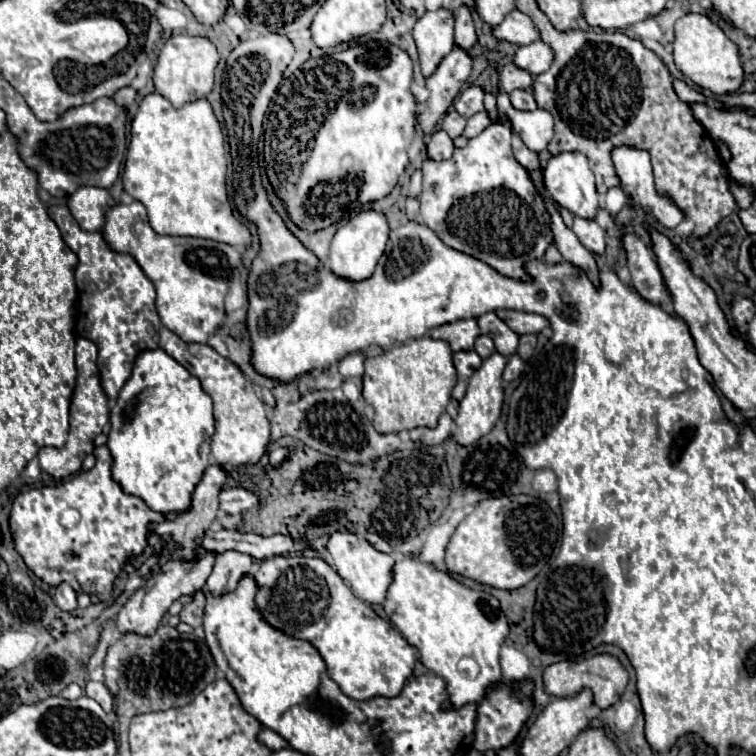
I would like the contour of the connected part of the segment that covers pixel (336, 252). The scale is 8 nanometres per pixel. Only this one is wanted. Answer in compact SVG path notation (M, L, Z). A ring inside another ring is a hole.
M360 211L354 215L346 225L342 225L330 245L330 257L328 267L336 277L348 279L348 281L364 281L374 273L374 267L378 259L384 253L388 241L388 221L378 211Z

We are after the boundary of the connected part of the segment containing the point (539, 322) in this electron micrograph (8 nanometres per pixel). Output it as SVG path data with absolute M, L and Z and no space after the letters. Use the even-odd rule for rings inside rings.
M500 309L496 311L496 315L518 335L524 335L524 333L534 333L538 335L544 327L548 327L548 319L542 317L542 315L536 315L536 313L522 313L522 311L506 311L506 309Z

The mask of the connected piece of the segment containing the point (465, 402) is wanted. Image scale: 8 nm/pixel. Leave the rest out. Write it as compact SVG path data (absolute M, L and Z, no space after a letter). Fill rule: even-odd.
M492 353L488 359L484 359L482 367L474 373L474 377L470 377L468 389L464 399L458 405L458 417L456 417L456 429L452 433L452 437L456 439L456 443L460 445L472 445L476 443L480 437L484 437L494 423L500 417L500 409L502 409L502 371L506 367L506 357L500 353Z

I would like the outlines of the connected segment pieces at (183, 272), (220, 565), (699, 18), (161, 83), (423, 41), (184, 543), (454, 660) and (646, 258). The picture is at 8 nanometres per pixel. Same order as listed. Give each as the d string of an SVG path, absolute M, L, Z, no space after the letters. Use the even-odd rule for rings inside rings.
M140 201L130 205L112 205L106 211L102 235L112 251L132 255L146 277L154 283L156 311L162 319L162 325L184 341L206 343L226 315L224 297L232 269L240 265L242 255L232 245L210 239L158 235L150 227L146 219L146 207Z
M238 551L218 553L214 561L214 569L206 579L202 591L214 597L234 591L238 581L250 573L250 567L252 567L252 557L246 553L238 553Z
M698 13L682 15L674 25L672 47L674 47L672 55L676 69L698 87L722 95L722 93L734 93L742 85L744 71L740 65L738 47L706 15L698 15Z
M174 35L170 37L156 61L154 67L154 87L156 93L166 97L176 109L184 103L196 101L212 91L214 87L214 69L218 65L218 51L206 37L190 37L190 35Z
M446 9L426 11L414 25L414 41L420 59L420 71L430 77L440 61L454 49L454 15Z
M210 465L204 473L204 477L200 479L200 483L196 485L194 493L192 493L192 505L188 511L184 511L182 515L178 515L172 523L152 523L150 528L154 534L170 535L172 541L176 543L176 559L178 561L186 561L186 563L194 563L200 557L200 543L202 537L206 533L206 529L212 525L212 521L218 515L218 491L224 487L226 475L222 471L220 465Z
M404 557L394 565L394 581L388 587L384 611L404 639L418 649L424 667L446 681L446 697L452 709L468 703L478 705L486 691L502 681L498 653L510 627L496 597L460 585L430 563ZM464 659L474 659L478 667L474 675L466 673Z
M636 235L624 237L624 249L628 253L628 269L636 291L646 301L666 307L672 301L672 297L650 249Z

